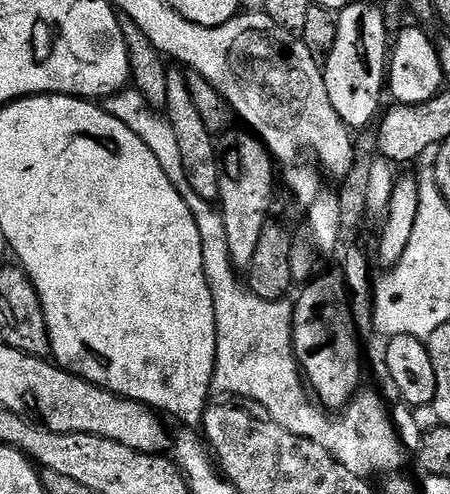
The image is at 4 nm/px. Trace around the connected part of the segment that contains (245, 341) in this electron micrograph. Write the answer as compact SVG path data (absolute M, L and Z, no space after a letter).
M133 86L127 87L114 96L105 97L104 107L108 114L112 114L112 118L120 118L120 122L124 122L124 126L128 126L132 130L132 134L136 134L136 138L140 138L140 142L144 142L144 146L148 146L148 150L152 150L152 154L156 154L161 168L164 169L164 174L168 174L168 178L172 182L172 186L176 186L180 198L184 198L184 202L188 202L188 210L192 210L192 218L196 218L196 230L200 230L200 246L204 254L204 274L208 278L208 286L212 290L212 302L216 310L216 370L214 371L213 391L215 393L226 392L222 394L230 398L260 402L260 406L270 415L271 420L275 420L277 424L284 426L284 430L288 430L300 438L308 438L312 442L324 446L324 450L328 450L328 454L332 454L332 458L336 458L336 462L340 462L340 466L348 466L348 470L352 470L352 474L363 478L374 478L377 472L397 473L401 469L398 467L402 464L404 449L401 440L398 439L398 432L394 428L386 401L377 391L362 390L346 404L341 414L331 415L315 399L303 377L301 368L298 367L298 360L294 356L294 304L289 299L259 300L252 298L249 287L244 286L243 281L242 284L238 281L239 273L230 260L228 234L224 231L224 218L221 211L211 201L196 194L196 190L192 188L190 174L184 170L175 131L166 116L159 109L152 107L144 94L138 92Z

